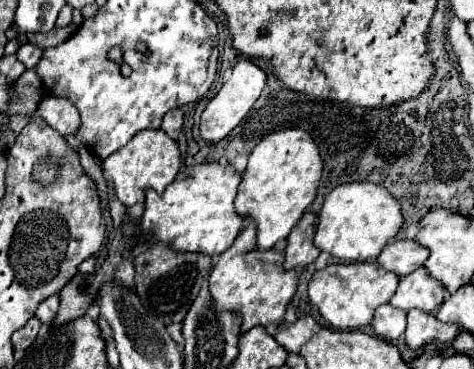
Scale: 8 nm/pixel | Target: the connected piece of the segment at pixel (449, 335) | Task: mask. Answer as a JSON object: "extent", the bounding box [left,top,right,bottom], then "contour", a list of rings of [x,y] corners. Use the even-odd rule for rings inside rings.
{"extent":[404,310,458,350],"contour":[[[408,310],[408,326],[404,340],[408,348],[416,350],[430,342],[452,342],[458,330],[458,324],[444,324],[422,310]]]}

